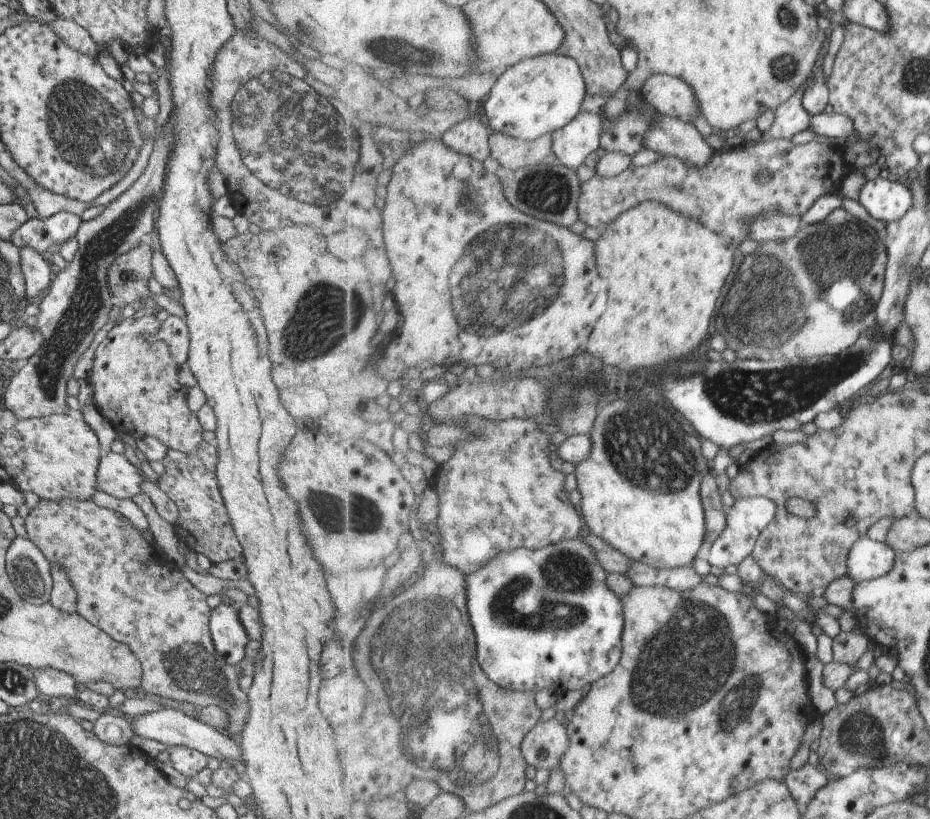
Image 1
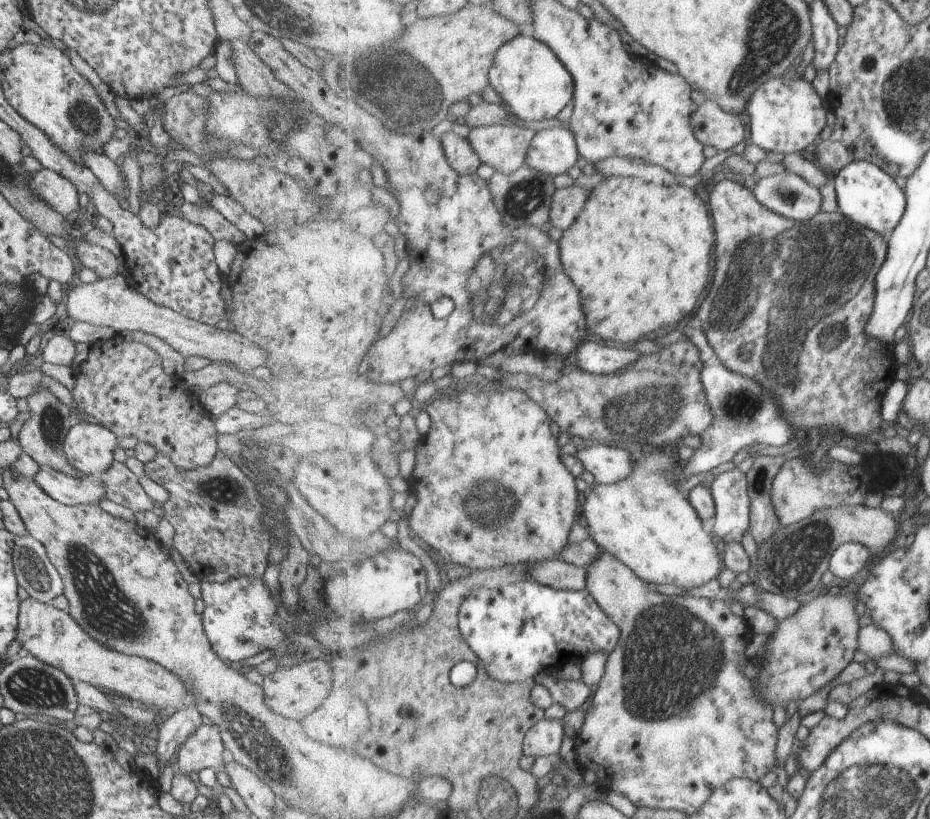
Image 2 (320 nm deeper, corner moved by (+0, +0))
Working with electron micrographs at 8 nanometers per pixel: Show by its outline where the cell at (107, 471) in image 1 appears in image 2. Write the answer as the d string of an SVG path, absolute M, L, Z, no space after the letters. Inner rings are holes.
M46 467L40 468L32 479L49 498L64 505L90 505L104 498L104 485L99 476L76 479Z

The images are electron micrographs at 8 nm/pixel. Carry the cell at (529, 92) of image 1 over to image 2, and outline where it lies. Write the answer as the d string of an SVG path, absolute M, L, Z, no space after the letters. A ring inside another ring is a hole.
M519 34L497 51L490 70L490 86L502 96L505 106L525 122L555 118L574 100L574 75L555 51L534 35Z

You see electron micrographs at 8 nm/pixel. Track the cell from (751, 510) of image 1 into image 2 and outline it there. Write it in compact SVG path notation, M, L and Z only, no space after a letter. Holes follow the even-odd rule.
M737 468L722 472L712 482L712 494L717 507L710 531L725 544L741 542L750 528L752 506L747 474Z

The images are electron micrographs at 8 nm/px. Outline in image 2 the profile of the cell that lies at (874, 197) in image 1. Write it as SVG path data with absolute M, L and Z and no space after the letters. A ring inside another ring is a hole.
M853 161L833 179L839 210L859 225L878 232L888 242L906 213L905 188L901 188L890 174L871 161Z

